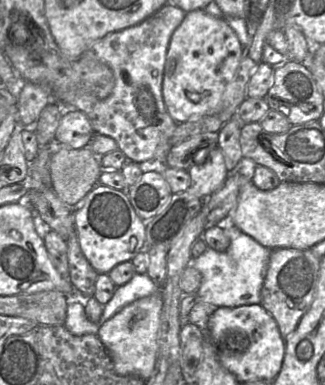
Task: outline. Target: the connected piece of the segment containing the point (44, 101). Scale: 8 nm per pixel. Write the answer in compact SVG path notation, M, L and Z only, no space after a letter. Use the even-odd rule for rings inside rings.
M25 83L17 102L19 112L19 123L27 131L36 133L36 123L41 112L50 103L58 103L53 98L52 91L48 85Z

